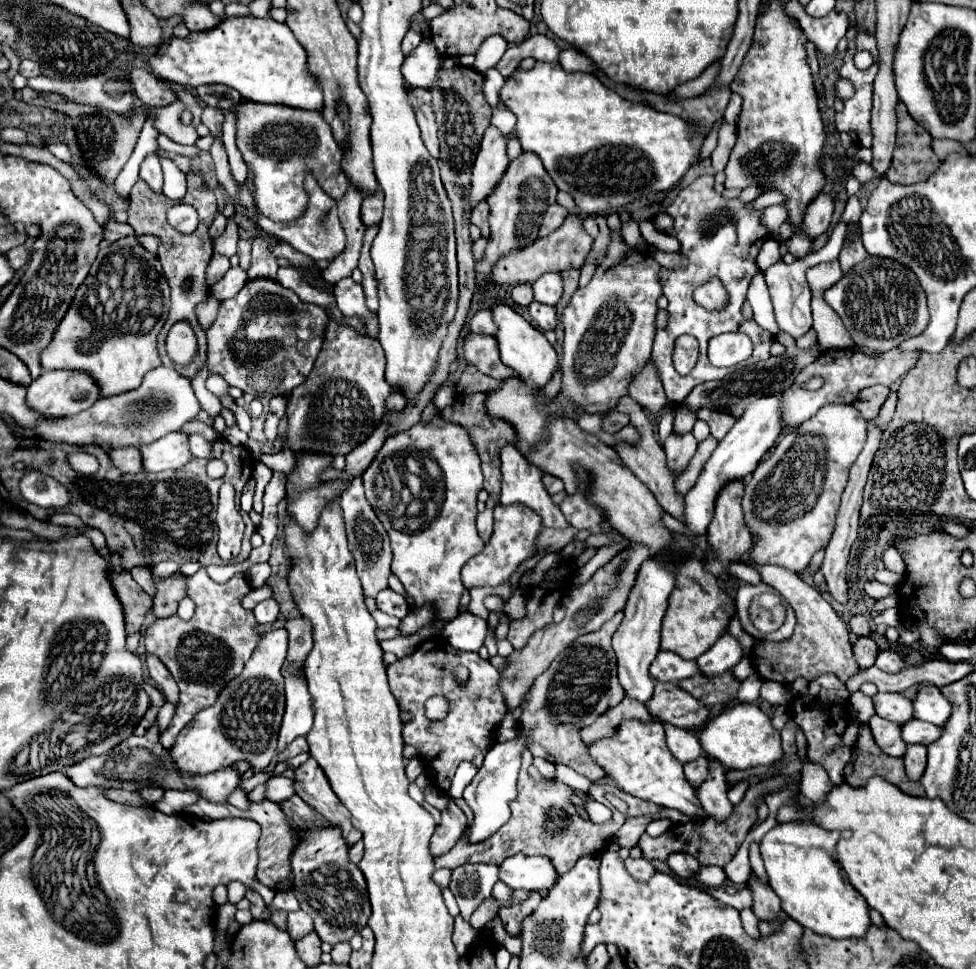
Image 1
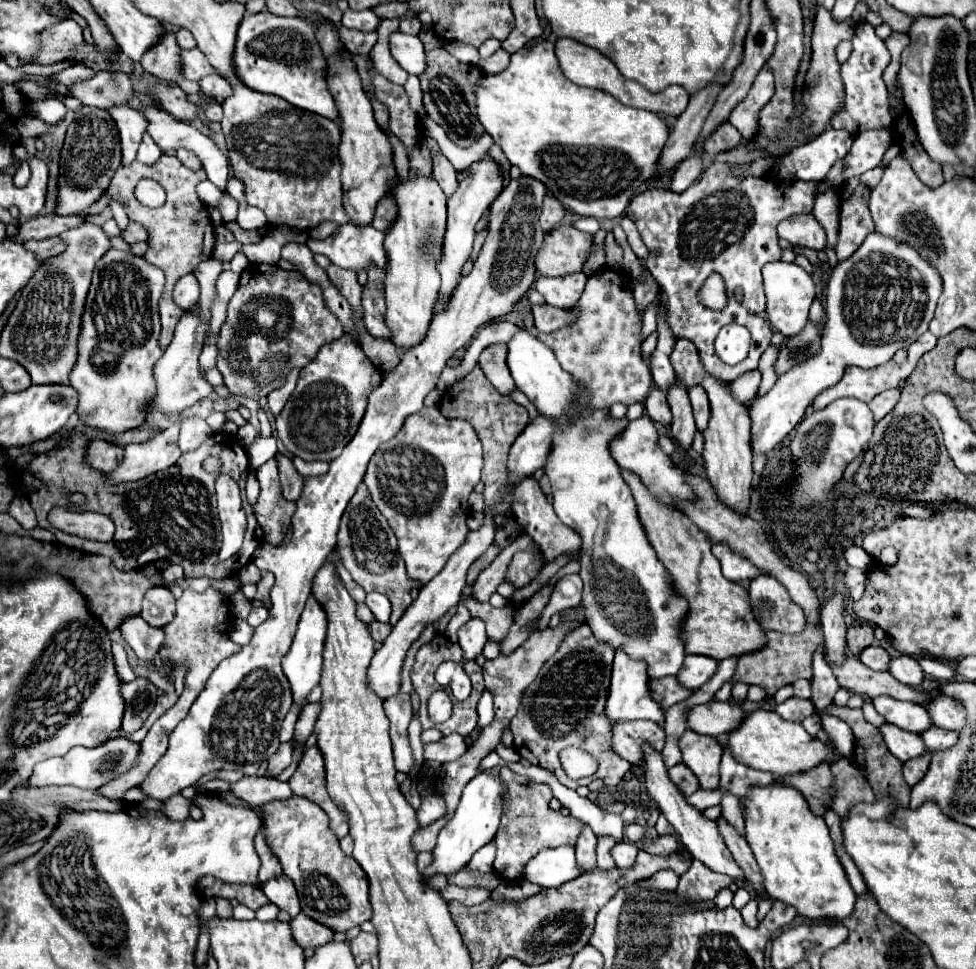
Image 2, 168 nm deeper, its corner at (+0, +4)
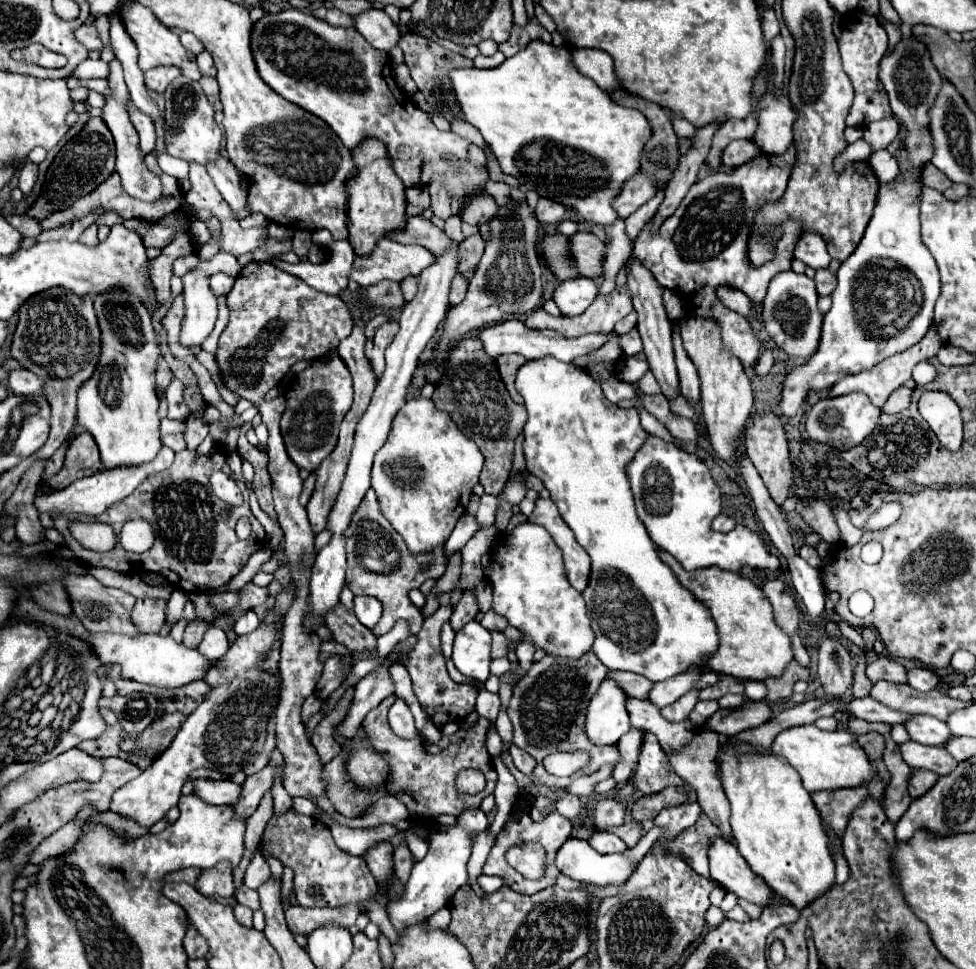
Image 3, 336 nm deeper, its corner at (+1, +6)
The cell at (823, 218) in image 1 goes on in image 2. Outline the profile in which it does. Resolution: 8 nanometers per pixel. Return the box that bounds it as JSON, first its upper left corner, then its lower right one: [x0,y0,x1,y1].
[777,214,827,252]

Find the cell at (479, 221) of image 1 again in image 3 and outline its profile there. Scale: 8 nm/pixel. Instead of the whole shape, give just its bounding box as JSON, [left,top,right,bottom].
[458,234,484,272]

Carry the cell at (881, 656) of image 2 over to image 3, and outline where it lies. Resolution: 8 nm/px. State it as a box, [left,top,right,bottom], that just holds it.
[866,656,906,682]

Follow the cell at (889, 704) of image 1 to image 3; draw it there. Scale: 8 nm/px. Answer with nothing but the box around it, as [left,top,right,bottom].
[904,714,952,746]

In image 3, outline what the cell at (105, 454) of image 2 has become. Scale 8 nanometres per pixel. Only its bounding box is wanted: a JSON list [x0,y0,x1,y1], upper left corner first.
[42,432,104,490]

